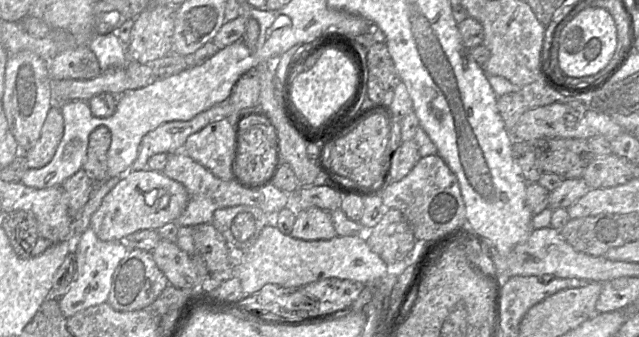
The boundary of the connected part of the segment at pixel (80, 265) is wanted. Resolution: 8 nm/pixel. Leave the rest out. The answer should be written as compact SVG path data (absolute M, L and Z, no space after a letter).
M88 227L74 240L76 271L66 293L58 299L65 318L79 311L107 302L111 289L112 276L120 261L126 256L128 246L124 241L102 241Z

